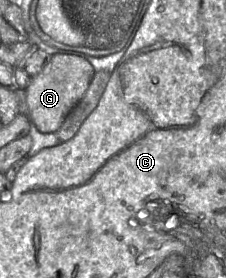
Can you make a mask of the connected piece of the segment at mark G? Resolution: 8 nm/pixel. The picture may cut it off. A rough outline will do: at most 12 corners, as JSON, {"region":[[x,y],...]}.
{"region":[[55,54],[26,88],[28,117],[55,133],[94,76]]}

